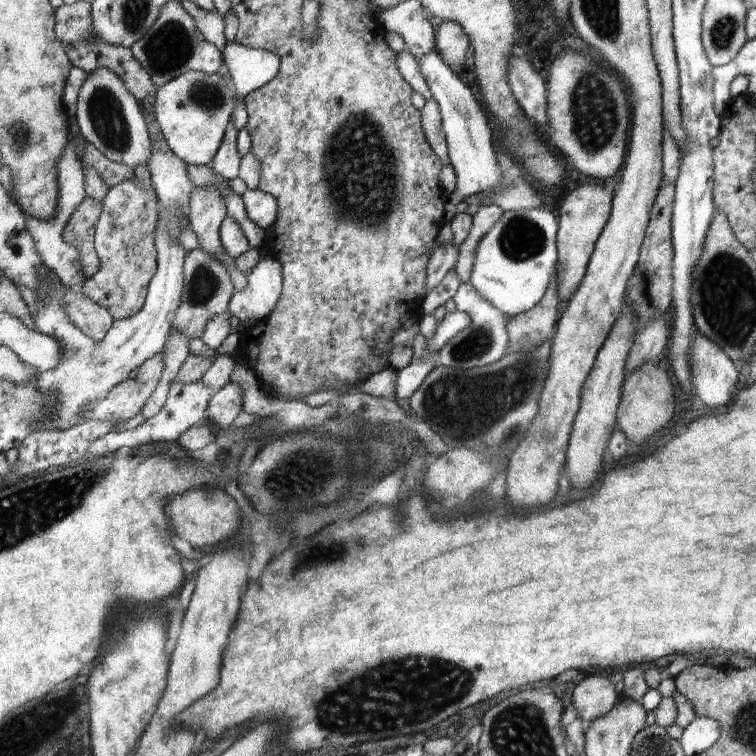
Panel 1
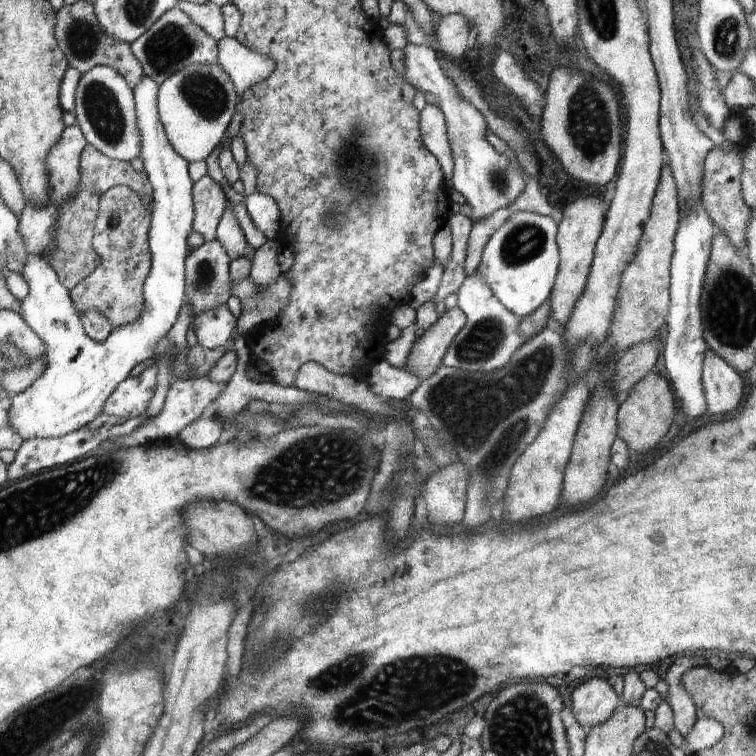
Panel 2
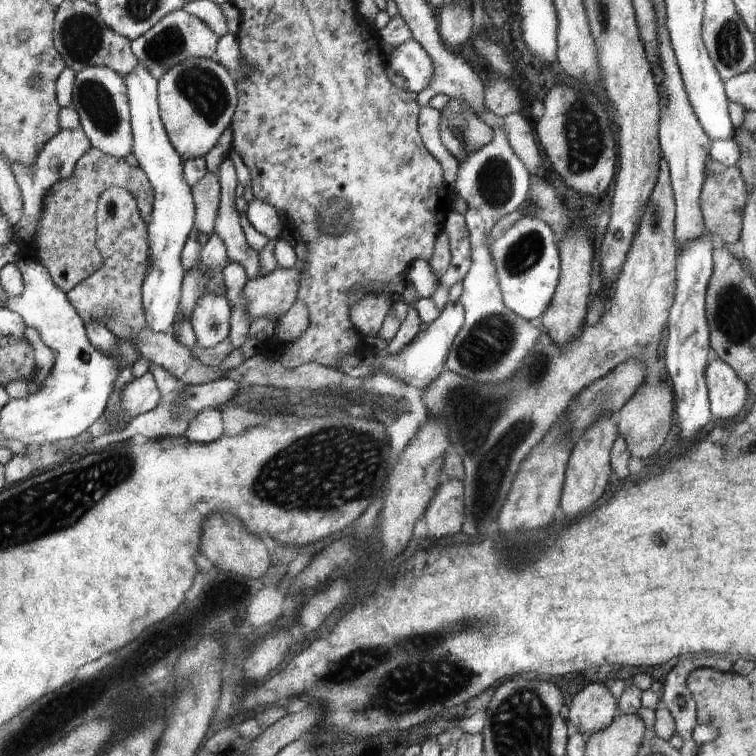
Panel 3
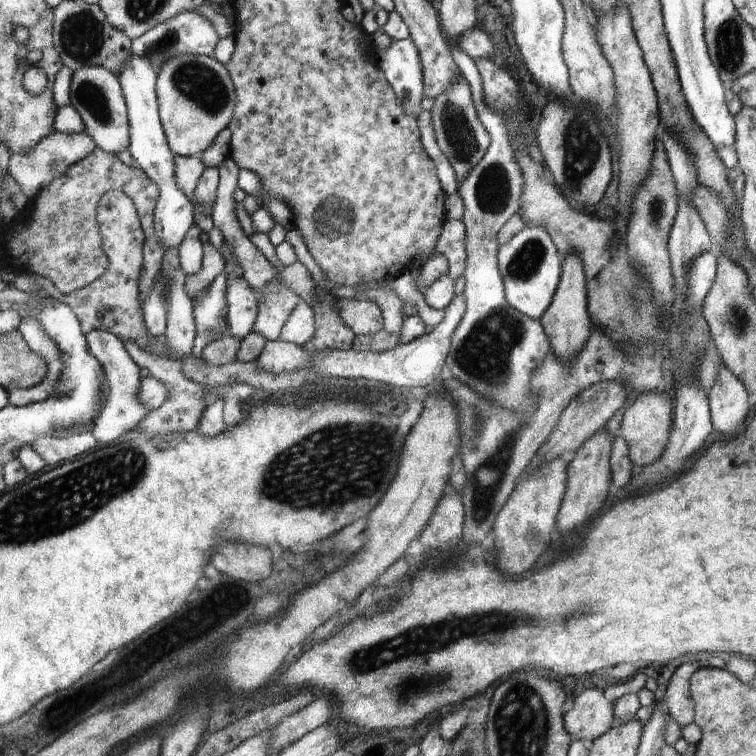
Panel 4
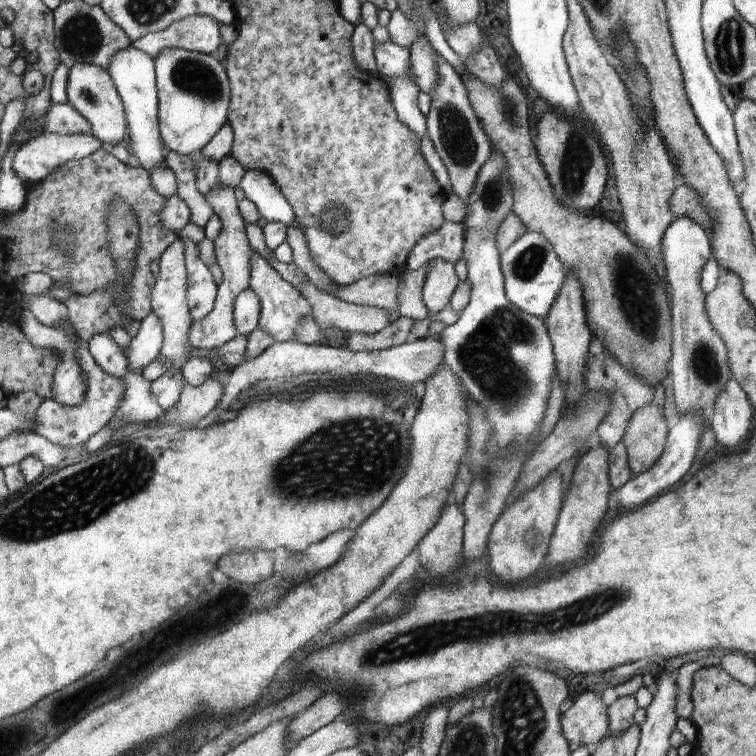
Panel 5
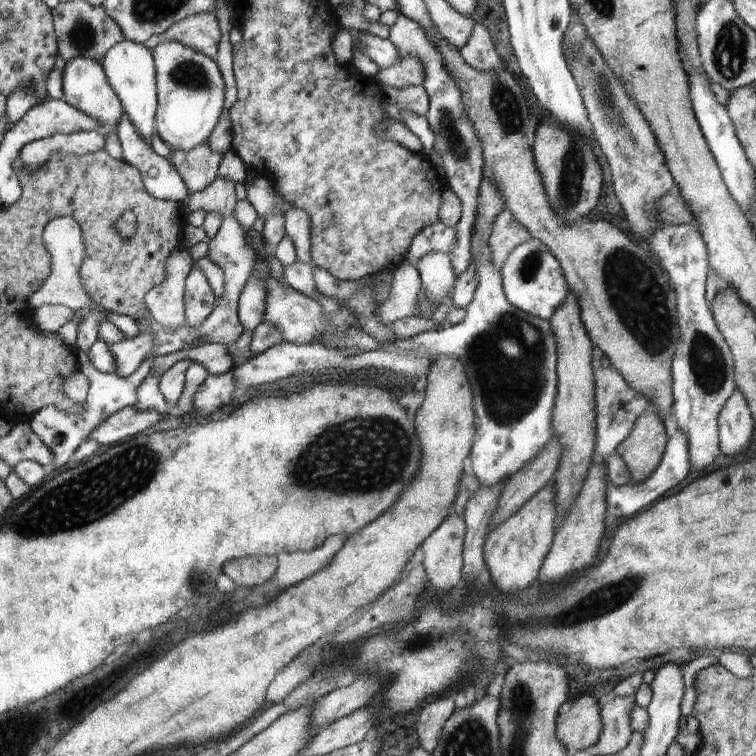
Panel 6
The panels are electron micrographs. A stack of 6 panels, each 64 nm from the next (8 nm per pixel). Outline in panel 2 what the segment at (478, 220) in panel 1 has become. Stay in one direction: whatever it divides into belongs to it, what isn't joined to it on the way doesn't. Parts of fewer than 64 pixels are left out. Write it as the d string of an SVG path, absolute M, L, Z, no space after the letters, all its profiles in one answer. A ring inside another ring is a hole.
M509 208L498 209L488 218L476 223L469 234L469 243L467 246L467 259L465 262L465 273L467 276L474 273L479 266L483 248L486 246L489 238L512 216Z

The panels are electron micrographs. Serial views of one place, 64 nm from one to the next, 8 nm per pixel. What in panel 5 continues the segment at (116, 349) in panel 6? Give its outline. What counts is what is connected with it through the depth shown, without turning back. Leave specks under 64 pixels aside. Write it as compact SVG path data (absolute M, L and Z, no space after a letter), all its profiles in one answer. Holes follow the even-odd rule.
M151 313L142 321L141 327L132 335L127 348L122 348L129 370L140 373L144 367L158 358L163 345L163 328L160 319Z

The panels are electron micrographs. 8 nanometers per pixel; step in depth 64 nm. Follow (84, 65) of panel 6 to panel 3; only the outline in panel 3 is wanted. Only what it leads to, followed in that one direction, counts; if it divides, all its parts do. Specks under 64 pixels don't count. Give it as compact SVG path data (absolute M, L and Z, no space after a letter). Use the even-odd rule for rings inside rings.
M108 67L83 68L76 73L72 96L71 107L78 113L91 146L111 157L127 157L133 147L133 134L125 80Z

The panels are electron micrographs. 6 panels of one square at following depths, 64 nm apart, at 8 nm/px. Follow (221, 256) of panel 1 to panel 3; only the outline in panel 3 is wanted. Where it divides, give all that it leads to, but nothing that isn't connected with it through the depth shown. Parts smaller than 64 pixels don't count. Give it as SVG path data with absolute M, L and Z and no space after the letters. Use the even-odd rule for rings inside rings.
M207 172L197 186L191 188L195 204L195 224L199 232L211 235L215 232L214 223L221 195L219 178ZM297 264L289 269L276 267L263 281L248 281L244 292L251 322L262 317L280 318L294 304L302 277Z

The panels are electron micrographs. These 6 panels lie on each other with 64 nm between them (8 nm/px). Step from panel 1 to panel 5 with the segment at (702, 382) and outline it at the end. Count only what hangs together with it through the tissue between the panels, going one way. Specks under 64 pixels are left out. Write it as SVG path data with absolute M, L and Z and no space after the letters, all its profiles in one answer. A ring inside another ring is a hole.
M732 377L718 395L711 418L717 442L722 444L724 449L734 448L744 442L752 426L753 413L746 393Z

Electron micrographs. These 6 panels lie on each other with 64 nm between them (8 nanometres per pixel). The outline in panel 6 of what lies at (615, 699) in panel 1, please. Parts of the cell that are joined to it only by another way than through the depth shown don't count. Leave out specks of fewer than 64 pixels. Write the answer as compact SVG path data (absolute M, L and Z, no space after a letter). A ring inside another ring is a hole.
M582 696L572 702L566 714L558 715L556 736L569 754L586 750L600 738L602 716L598 703L592 696Z

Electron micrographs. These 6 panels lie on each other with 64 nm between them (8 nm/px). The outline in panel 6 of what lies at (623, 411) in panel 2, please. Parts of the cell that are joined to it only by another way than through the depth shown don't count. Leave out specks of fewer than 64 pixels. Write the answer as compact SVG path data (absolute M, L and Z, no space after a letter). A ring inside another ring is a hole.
M642 412L630 434L616 448L630 470L631 482L642 482L650 478L665 452L667 431L657 412Z

